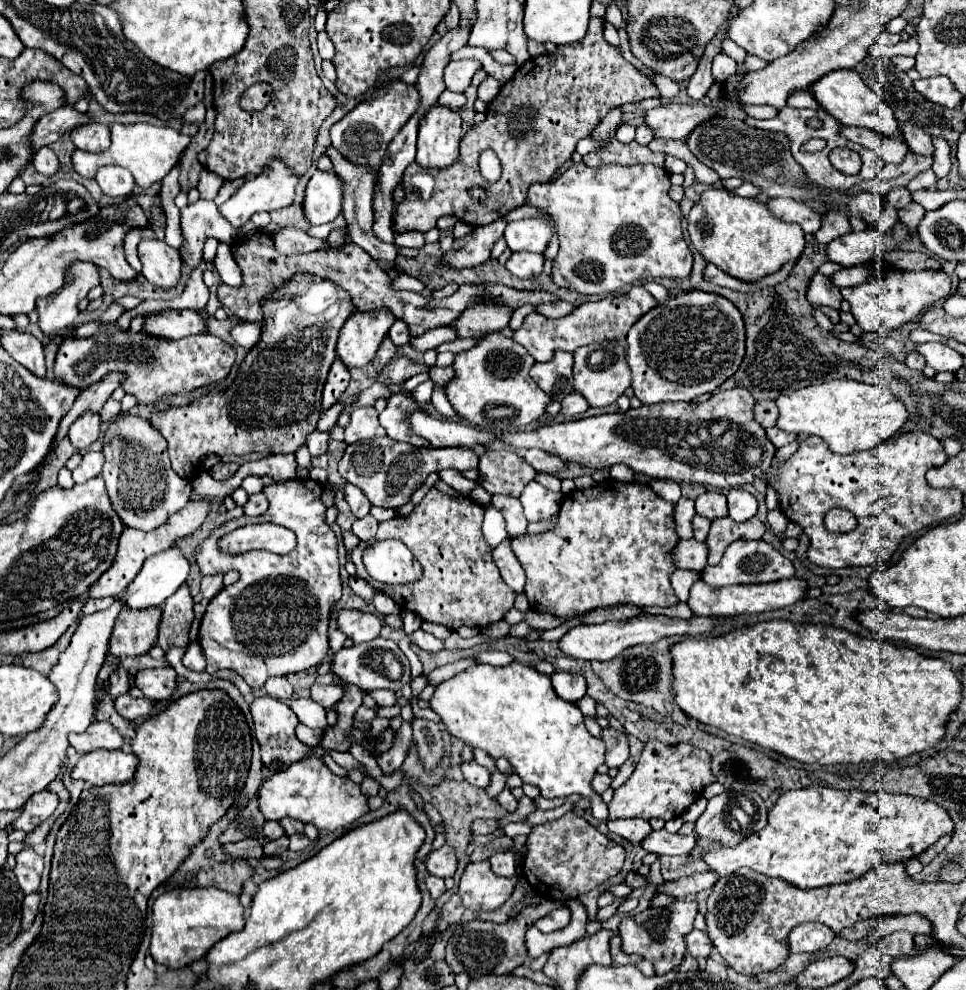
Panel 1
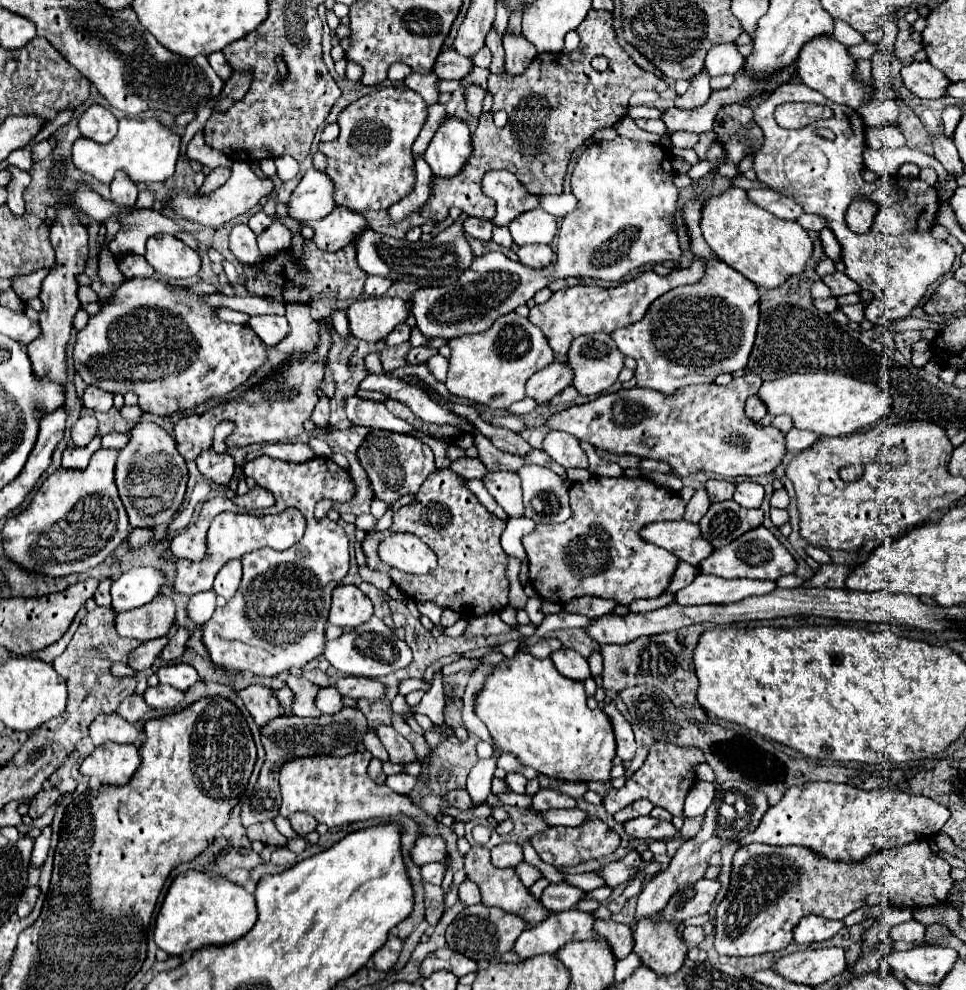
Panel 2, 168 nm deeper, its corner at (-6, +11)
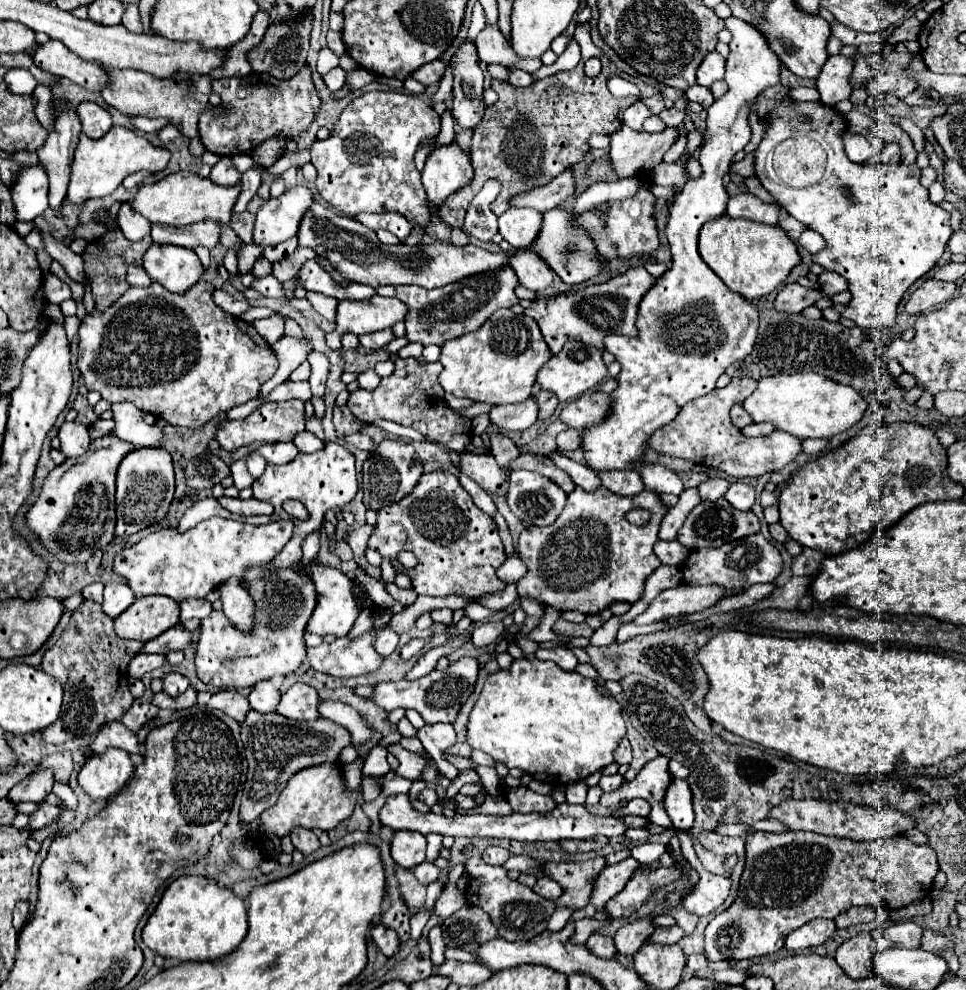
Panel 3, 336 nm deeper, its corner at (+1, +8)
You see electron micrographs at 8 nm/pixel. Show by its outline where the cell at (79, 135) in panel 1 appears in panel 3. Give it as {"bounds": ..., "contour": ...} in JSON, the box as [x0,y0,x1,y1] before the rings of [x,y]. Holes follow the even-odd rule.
{"bounds":[77,102,111,138],"contour":[[[81,102],[77,106],[77,112],[81,114],[81,124],[83,124],[83,132],[89,138],[101,138],[109,132],[111,124],[111,116],[105,108],[101,108],[95,102]]]}

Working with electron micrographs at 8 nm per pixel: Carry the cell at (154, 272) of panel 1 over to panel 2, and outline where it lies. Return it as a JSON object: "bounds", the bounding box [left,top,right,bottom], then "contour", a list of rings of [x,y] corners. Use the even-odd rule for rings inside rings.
{"bounds":[146,235,200,277],"contour":[[[154,235],[146,243],[146,261],[164,277],[194,277],[200,269],[198,253],[174,235]]]}

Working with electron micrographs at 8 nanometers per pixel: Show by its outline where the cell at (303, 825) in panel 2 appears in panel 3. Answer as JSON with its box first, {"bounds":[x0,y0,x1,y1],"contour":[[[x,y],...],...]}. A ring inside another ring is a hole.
{"bounds":[291,828,321,856],"contour":[[[297,828],[297,830],[293,830],[291,840],[293,840],[293,846],[295,846],[303,856],[309,856],[311,852],[315,852],[315,850],[321,848],[319,838],[317,838],[311,830],[307,830],[307,828]]]}

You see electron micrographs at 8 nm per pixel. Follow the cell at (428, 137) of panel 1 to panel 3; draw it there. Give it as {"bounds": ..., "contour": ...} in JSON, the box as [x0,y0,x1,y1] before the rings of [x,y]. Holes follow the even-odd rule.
{"bounds":[423,142,473,206],"contour":[[[453,142],[437,146],[423,168],[423,188],[433,206],[441,206],[453,192],[467,186],[473,178],[469,156]]]}

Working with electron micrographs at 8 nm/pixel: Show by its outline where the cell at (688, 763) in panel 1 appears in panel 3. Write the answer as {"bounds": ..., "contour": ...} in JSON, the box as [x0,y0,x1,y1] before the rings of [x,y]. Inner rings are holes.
{"bounds":[601,756,671,828],"contour":[[[659,756],[651,762],[647,762],[635,780],[625,782],[619,790],[603,794],[601,804],[607,808],[615,808],[621,800],[633,800],[633,798],[645,798],[651,804],[651,822],[659,824],[663,828],[671,826],[671,820],[663,806],[663,796],[667,786],[671,784],[671,774],[667,770],[669,758]]]}

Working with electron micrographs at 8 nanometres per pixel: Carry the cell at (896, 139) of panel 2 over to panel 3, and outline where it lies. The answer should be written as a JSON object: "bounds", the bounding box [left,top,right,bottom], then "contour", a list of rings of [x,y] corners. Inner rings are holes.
{"bounds":[881,144,901,164],"contour":[[[885,144],[881,150],[881,162],[883,164],[897,164],[901,160],[899,152],[901,152],[901,148],[897,144]]]}

